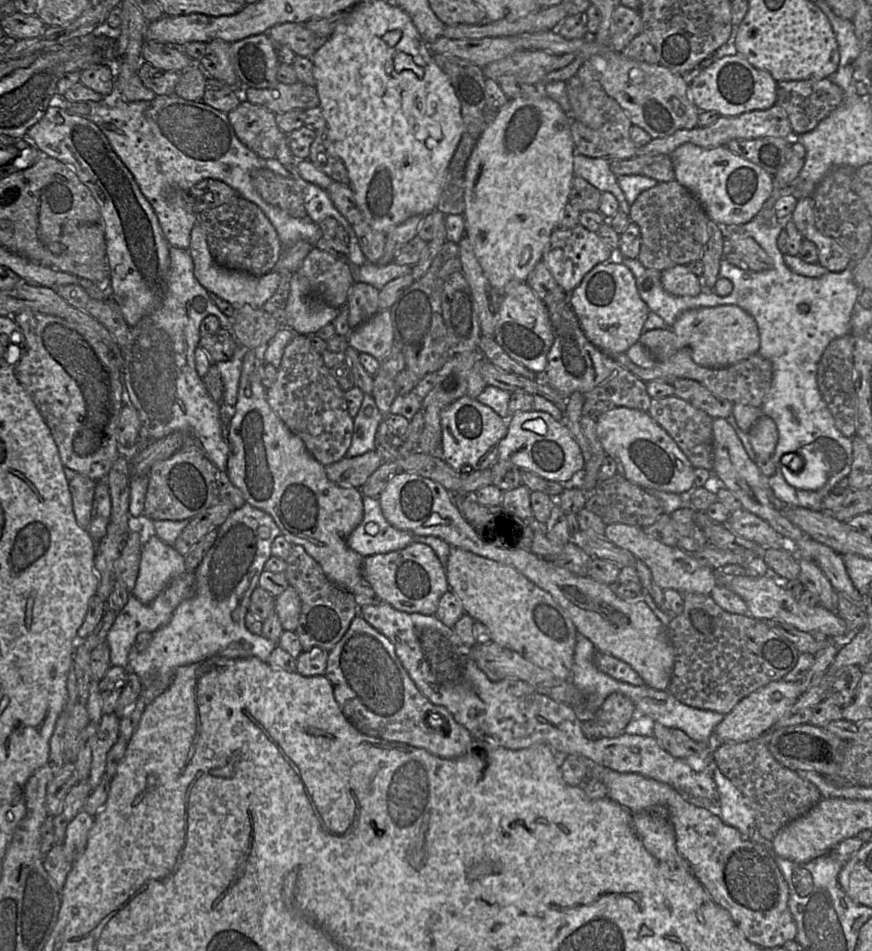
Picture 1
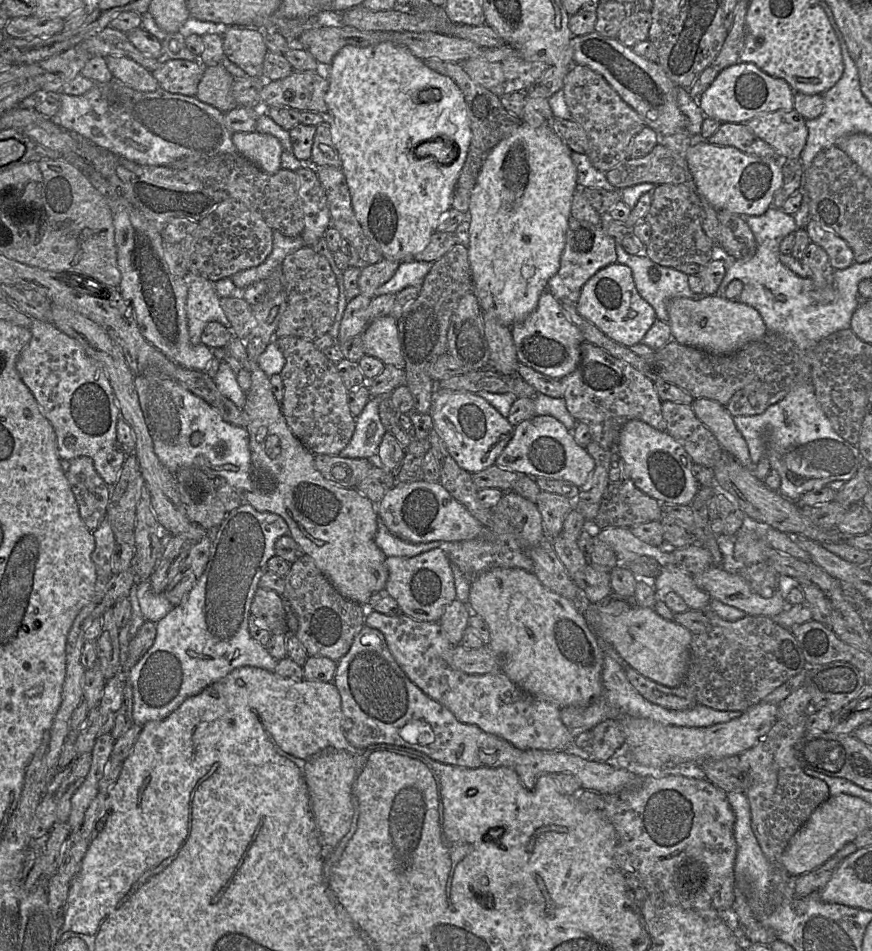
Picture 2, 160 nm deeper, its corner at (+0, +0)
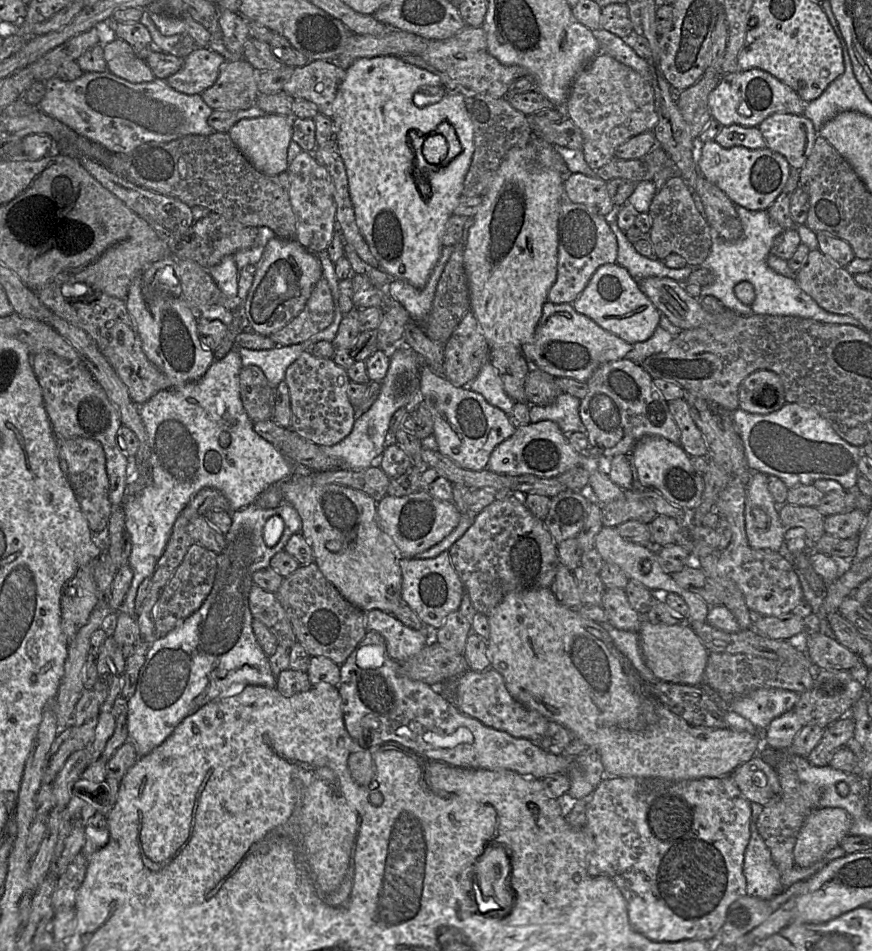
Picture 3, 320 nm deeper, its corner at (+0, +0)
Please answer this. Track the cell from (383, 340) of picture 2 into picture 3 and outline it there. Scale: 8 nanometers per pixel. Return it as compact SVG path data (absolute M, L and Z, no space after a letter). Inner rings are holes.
M424 363L420 366L420 391L433 418L433 435L438 451L462 468L474 471L487 469L493 450L516 431L507 414L489 404L483 395L456 387L441 373L432 371Z

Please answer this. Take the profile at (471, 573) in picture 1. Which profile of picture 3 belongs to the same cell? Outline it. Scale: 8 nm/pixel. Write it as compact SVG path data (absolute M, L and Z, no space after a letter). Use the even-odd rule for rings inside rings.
M550 588L509 592L487 617L490 626L490 635L487 639L490 667L503 676L511 696L525 707L544 716L549 722L556 722L567 728L573 734L573 738L578 738L587 747L595 748L600 754L605 776L635 777L669 782L721 777L730 775L738 766L755 756L762 747L761 738L757 734L729 727L692 726L670 711L650 692L648 685L639 677L628 658L616 648L607 630L601 624L580 615L576 609L563 605Z

